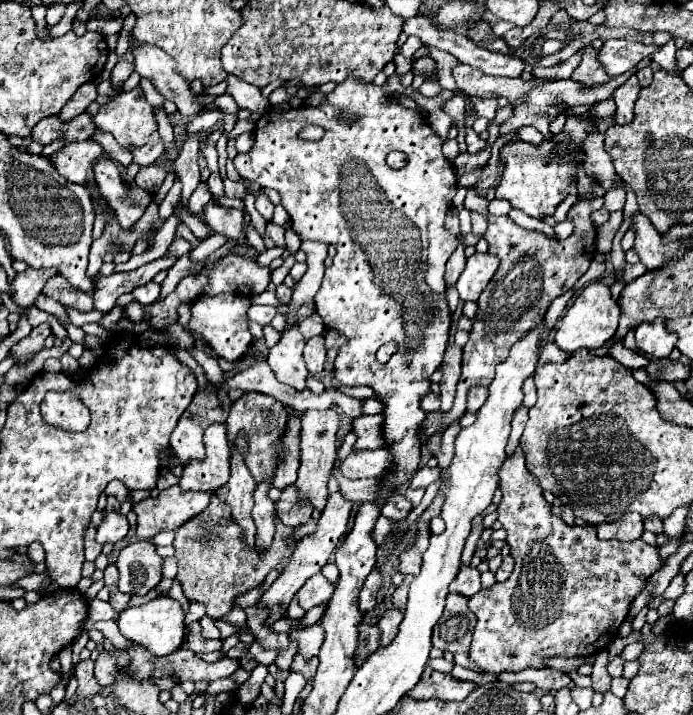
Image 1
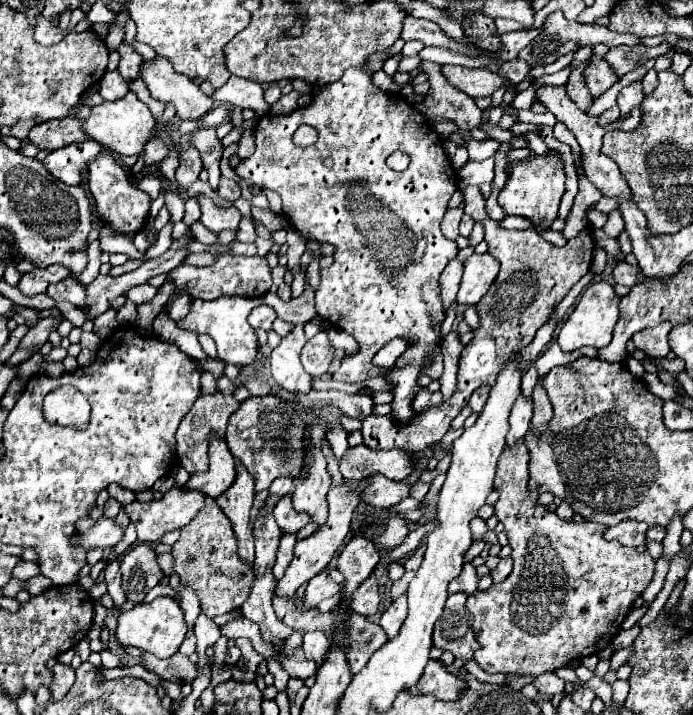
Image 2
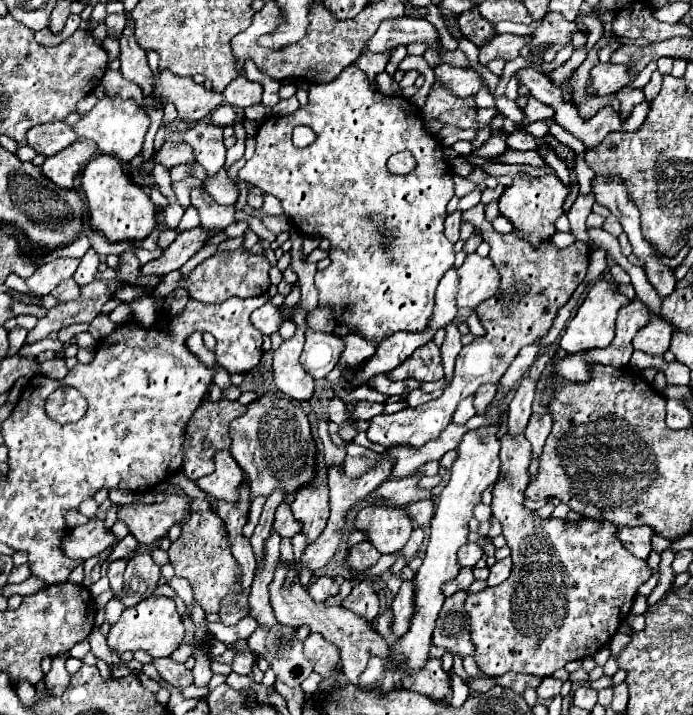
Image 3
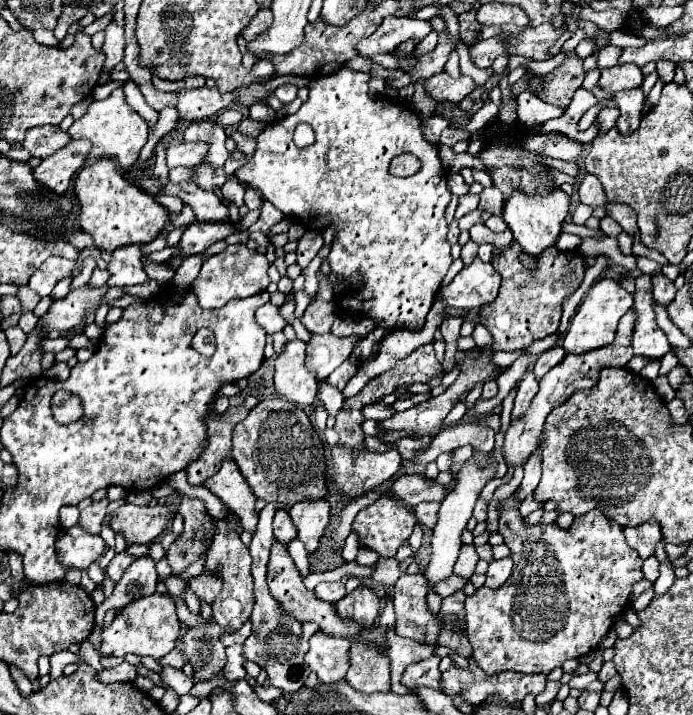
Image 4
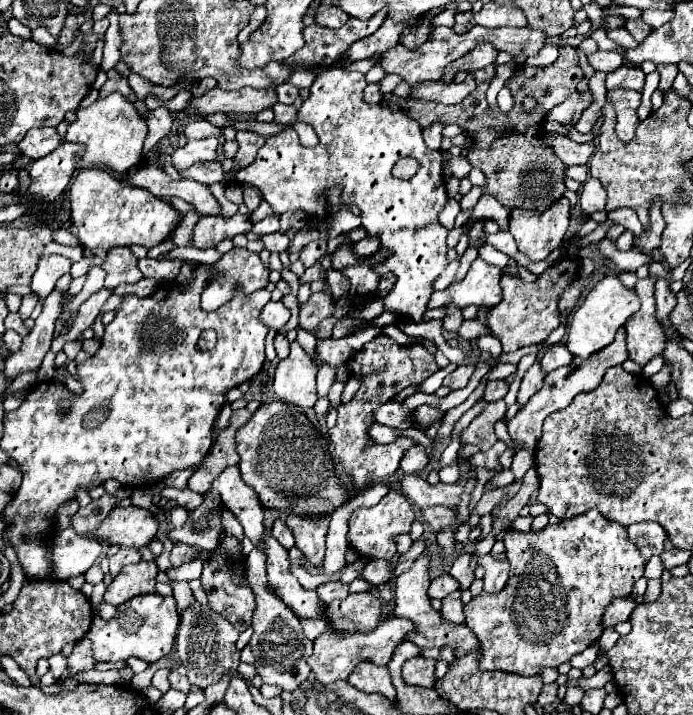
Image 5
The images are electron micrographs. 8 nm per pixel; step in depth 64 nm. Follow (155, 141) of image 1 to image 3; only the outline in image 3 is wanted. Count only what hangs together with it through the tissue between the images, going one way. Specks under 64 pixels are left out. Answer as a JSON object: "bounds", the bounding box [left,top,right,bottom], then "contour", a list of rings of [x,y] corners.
{"bounds":[152,142,194,166],"contour":[[[164,142],[162,148],[152,154],[152,160],[156,164],[160,162],[162,166],[176,166],[176,164],[190,162],[192,156],[194,156],[194,152],[192,152],[192,148],[188,144],[184,144],[184,142],[180,142],[180,144]]]}

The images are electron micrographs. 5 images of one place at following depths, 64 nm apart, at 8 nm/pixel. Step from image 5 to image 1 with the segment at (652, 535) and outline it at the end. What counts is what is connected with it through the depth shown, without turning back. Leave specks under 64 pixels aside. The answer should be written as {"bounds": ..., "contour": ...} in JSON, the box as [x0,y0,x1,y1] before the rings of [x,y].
{"bounds":[596,512,644,542],"contour":[[[630,512],[630,514],[624,514],[616,522],[598,524],[596,530],[598,530],[598,536],[602,540],[610,540],[610,538],[616,538],[616,540],[622,540],[622,542],[636,540],[636,538],[642,536],[642,530],[644,530],[642,528],[642,516],[636,514],[636,512]]]}

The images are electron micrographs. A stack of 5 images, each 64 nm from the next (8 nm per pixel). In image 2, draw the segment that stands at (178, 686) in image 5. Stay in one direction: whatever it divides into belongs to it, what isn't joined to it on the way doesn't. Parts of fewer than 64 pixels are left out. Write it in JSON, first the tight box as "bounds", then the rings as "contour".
{"bounds":[140,652,200,684],"contour":[[[146,652],[146,654],[142,654],[140,664],[148,672],[154,672],[154,674],[162,676],[168,682],[178,682],[178,684],[192,682],[198,676],[198,670],[200,670],[196,662],[192,662],[186,654],[180,654],[180,652],[176,652],[170,658],[164,658],[164,660]]]}

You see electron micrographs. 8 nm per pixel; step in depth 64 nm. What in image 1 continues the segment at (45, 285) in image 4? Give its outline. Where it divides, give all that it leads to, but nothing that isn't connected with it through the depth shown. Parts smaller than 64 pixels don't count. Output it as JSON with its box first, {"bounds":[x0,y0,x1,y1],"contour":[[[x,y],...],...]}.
{"bounds":[10,268,56,306],"contour":[[[26,268],[24,272],[16,274],[14,280],[10,280],[10,288],[12,288],[12,300],[18,306],[32,306],[36,296],[42,292],[44,284],[48,278],[56,276],[56,268],[42,268],[42,270],[32,270]]]}

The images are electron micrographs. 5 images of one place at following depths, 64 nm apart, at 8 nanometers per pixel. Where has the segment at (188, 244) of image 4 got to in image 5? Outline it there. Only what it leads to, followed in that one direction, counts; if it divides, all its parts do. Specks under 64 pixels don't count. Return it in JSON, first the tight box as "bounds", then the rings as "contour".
{"bounds":[190,214,252,248],"contour":[[[236,214],[232,218],[224,216],[202,216],[194,226],[190,246],[192,248],[214,248],[224,238],[234,238],[236,234],[250,232],[252,224],[248,216]]]}

